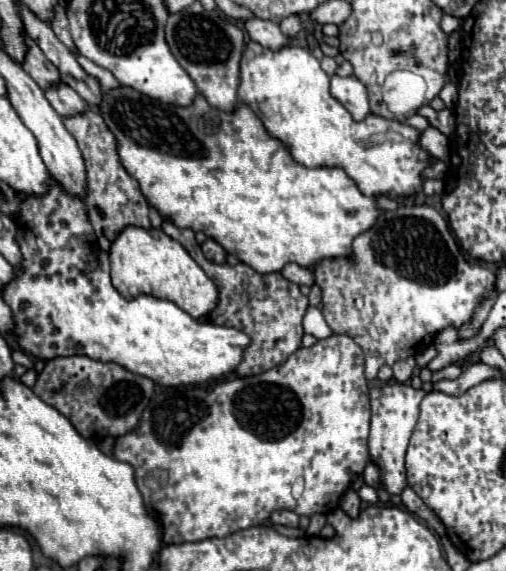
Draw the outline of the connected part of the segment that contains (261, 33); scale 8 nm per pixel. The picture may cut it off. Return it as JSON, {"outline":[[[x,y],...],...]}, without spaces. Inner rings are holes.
{"outline":[[[249,18],[245,22],[245,28],[251,36],[253,42],[259,42],[263,48],[269,50],[281,50],[289,44],[289,36],[285,36],[277,24],[269,20],[259,20],[259,18]]]}

